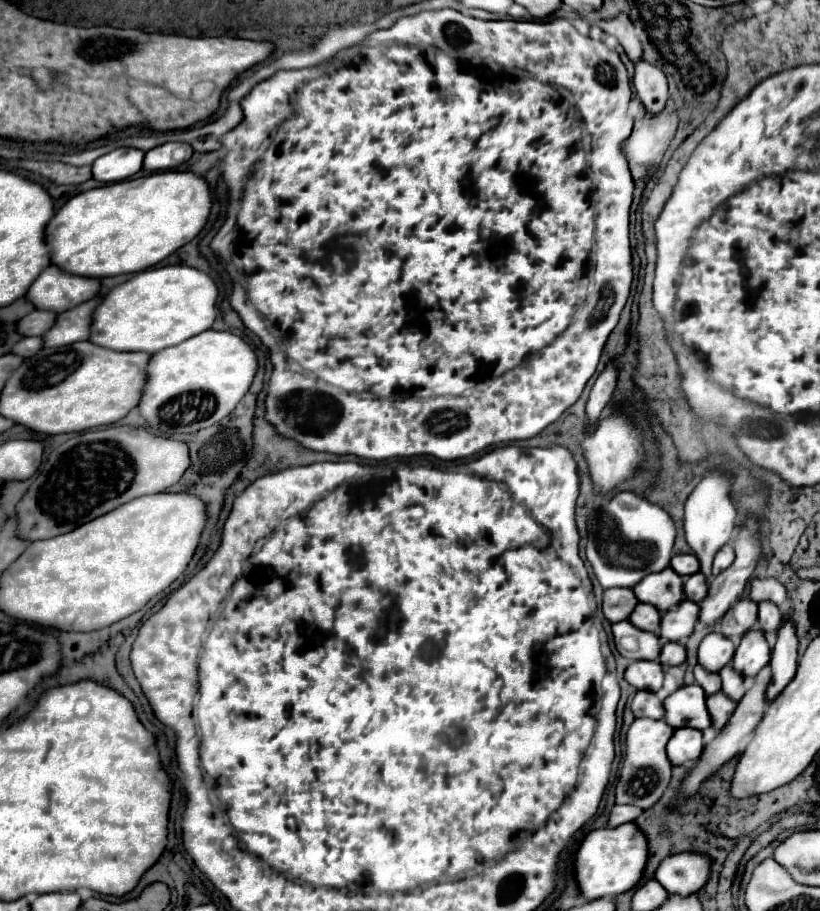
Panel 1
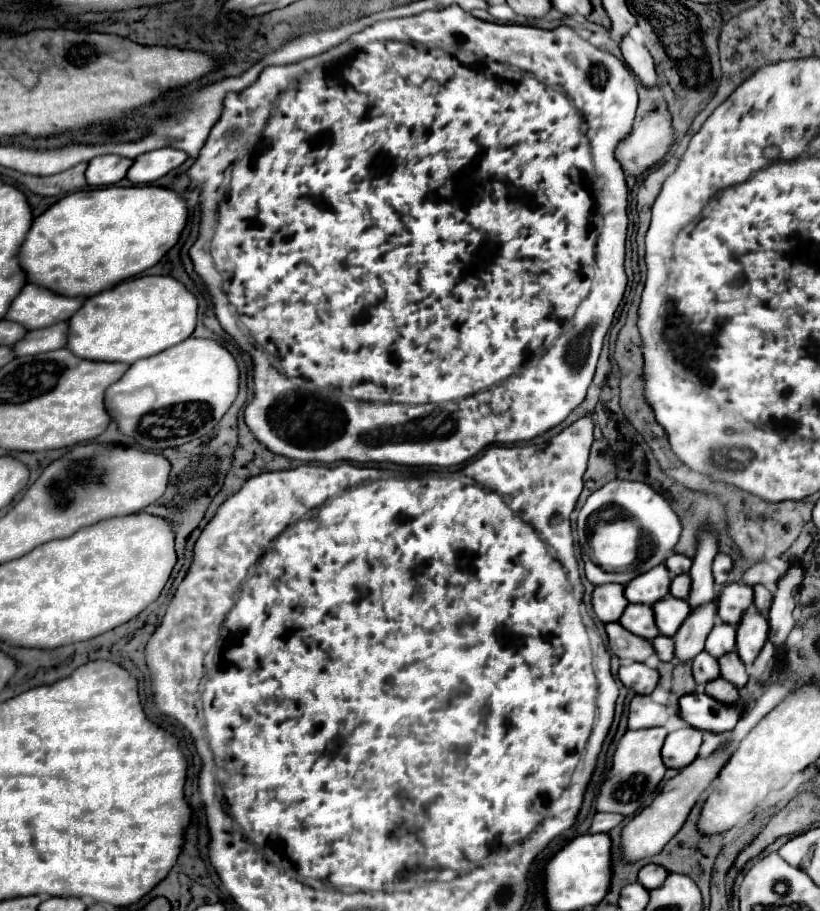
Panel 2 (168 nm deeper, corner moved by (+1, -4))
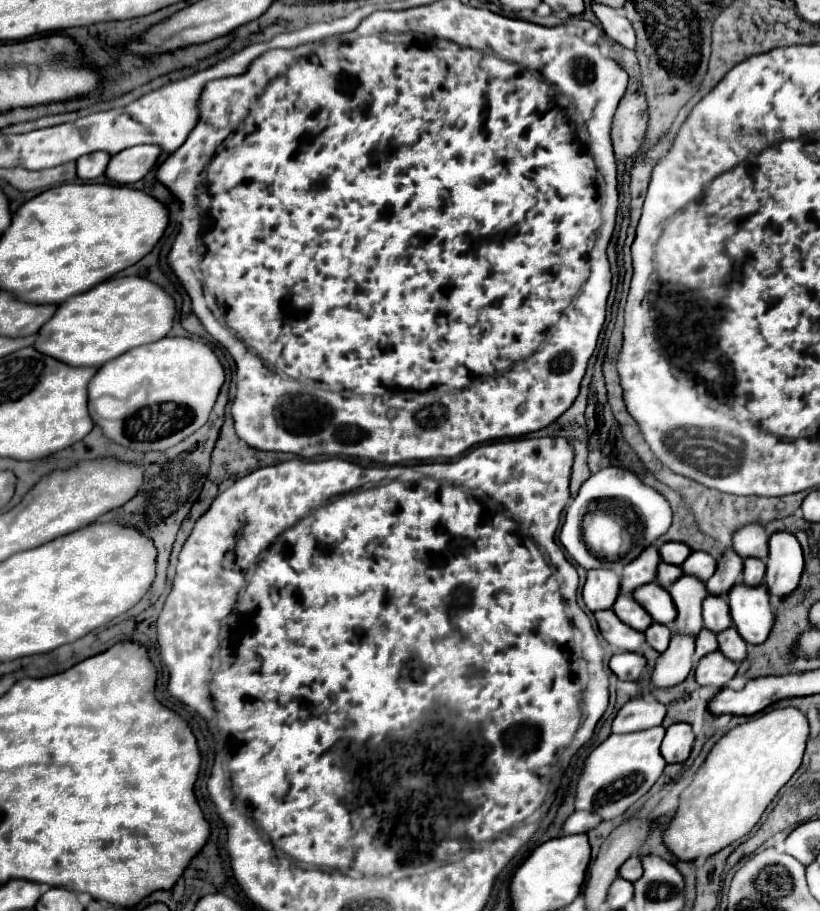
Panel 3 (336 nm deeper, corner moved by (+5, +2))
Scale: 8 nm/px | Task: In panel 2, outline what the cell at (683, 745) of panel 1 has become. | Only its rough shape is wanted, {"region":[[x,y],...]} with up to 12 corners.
{"region":[[681,728],[667,736],[667,768],[689,766],[699,752],[701,732]]}

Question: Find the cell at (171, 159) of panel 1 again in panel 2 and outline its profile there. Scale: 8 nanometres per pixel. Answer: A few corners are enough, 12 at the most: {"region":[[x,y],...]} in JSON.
{"region":[[159,148],[139,156],[127,172],[133,184],[151,184],[179,168],[187,154]]}

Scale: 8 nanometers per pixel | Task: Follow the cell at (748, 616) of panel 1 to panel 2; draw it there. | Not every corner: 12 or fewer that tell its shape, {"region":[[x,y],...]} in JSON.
{"region":[[727,584],[719,594],[717,616],[737,626],[753,604],[753,588]]}

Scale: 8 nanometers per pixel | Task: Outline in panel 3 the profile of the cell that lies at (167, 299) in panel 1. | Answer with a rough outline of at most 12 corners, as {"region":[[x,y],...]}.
{"region":[[111,278],[71,296],[33,348],[103,366],[165,338],[175,302],[155,282]]}

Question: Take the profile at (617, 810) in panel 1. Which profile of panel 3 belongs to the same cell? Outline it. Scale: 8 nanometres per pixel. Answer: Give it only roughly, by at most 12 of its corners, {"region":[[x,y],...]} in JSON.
{"region":[[573,812],[561,826],[561,836],[585,834],[601,822],[595,814]]}

